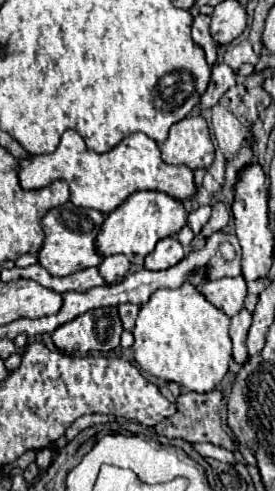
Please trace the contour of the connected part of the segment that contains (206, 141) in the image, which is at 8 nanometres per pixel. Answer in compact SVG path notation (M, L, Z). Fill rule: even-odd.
M187 116L173 124L169 138L161 144L161 158L167 164L183 164L191 170L209 168L215 158L215 148L203 116Z

